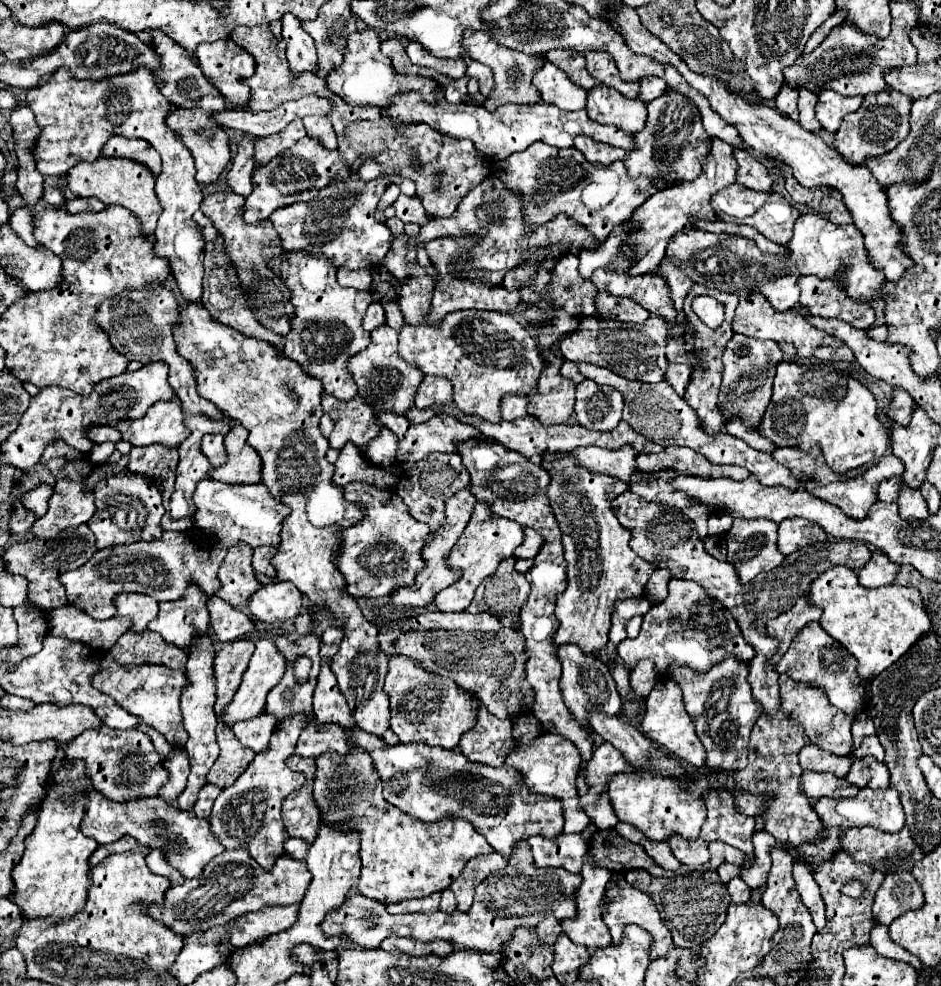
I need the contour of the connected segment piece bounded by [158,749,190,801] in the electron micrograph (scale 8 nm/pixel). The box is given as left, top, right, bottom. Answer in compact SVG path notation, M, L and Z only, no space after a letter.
M176 749L174 753L170 753L164 759L164 765L170 773L170 779L166 783L166 787L162 787L162 791L158 793L162 799L172 801L176 799L176 795L182 793L182 787L186 787L186 777L190 773L190 761L188 761L188 753L184 749Z

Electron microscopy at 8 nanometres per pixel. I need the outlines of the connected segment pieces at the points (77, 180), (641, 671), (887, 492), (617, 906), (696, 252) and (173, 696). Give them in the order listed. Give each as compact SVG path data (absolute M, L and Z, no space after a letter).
M100 159L94 163L82 161L66 173L66 181L68 181L68 189L76 197L96 197L104 205L122 205L130 209L140 221L142 235L146 235L148 239L154 237L156 219L162 207L154 193L154 175L150 175L150 171L140 163L134 163L130 159Z
M642 661L630 673L630 685L632 685L634 697L638 697L638 699L644 699L652 691L656 681L658 681L658 673L654 671L654 663L650 663L650 661Z
M894 479L884 481L878 488L878 499L887 503L896 502L896 495L898 495L898 485Z
M612 879L610 885L608 885L608 889L606 889L606 895L610 895L610 903L604 907L602 917L604 917L604 921L606 921L606 925L608 925L610 933L612 933L612 943L618 943L618 939L622 937L622 927L626 923L636 923L636 925L644 927L646 931L650 931L650 935L654 937L654 947L652 947L650 957L658 959L658 957L666 955L666 951L672 947L672 935L670 935L668 927L664 925L664 921L660 919L660 913L654 907L654 901L646 893L630 887L624 879L620 879L618 883Z
M816 213L800 215L794 225L794 237L788 245L790 255L768 255L762 253L752 239L728 233L708 233L692 229L688 233L676 233L666 249L664 259L676 259L684 275L694 283L700 283L714 291L726 291L740 295L742 291L760 291L776 311L788 311L798 305L798 275L816 275L820 279L836 279L842 291L858 301L886 303L882 293L886 277L870 261L864 247L864 235L852 225L836 225Z
M104 657L98 675L92 679L92 685L98 691L110 695L128 713L138 715L146 725L162 733L172 747L184 747L188 741L180 713L180 695L190 685L184 671L174 671L164 665L118 665L112 659Z

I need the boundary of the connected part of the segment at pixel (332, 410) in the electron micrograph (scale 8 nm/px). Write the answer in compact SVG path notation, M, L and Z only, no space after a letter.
M324 393L322 407L324 413L328 413L334 421L334 431L328 437L330 447L338 449L342 443L352 441L362 451L362 447L366 447L366 443L378 435L376 415L366 403L362 403L362 399L354 397L350 401L340 401Z

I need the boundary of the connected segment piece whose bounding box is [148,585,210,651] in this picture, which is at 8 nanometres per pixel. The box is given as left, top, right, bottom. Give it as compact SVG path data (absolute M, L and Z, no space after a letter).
M190 585L182 599L160 603L158 617L148 625L150 631L158 631L164 641L190 651L192 641L208 631L206 615L208 595Z

